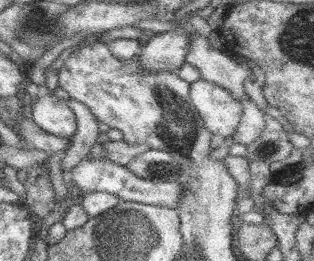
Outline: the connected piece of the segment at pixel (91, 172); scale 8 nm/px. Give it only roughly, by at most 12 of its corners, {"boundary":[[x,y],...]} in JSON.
{"boundary":[[86,158],[69,181],[127,202],[175,209],[179,180],[149,181],[127,166]]}

